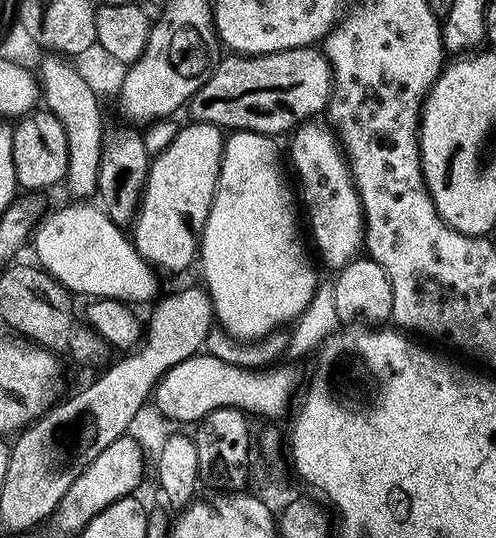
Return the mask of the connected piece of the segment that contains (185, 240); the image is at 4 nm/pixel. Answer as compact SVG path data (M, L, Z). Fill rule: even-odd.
M196 121L190 122L190 127L185 127L165 148L161 151L161 156L154 158L149 165L149 177L145 181L145 189L141 193L141 202L137 205L137 211L135 218L131 224L131 242L136 247L137 252L149 262L150 267L156 269L158 272L164 273L164 271L181 271L189 262L194 262L195 256L199 251L199 239L198 232L204 227L207 217L209 216L209 210L211 209L211 201L213 200L213 194L217 188L217 178L221 172L221 148L223 146L223 131L222 128L211 125L210 123L198 123Z

